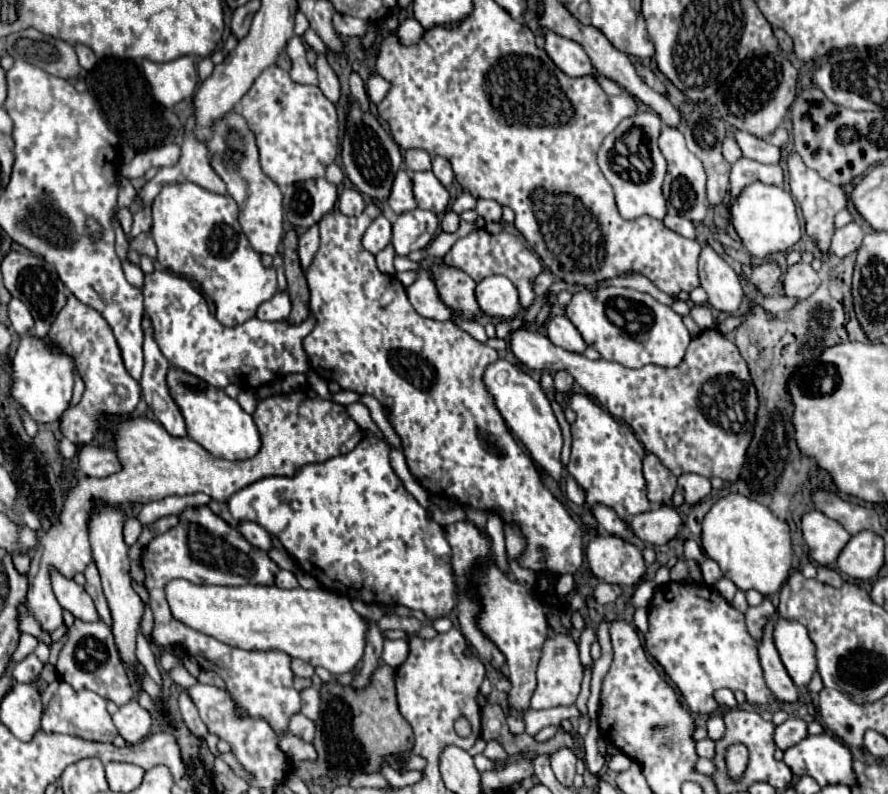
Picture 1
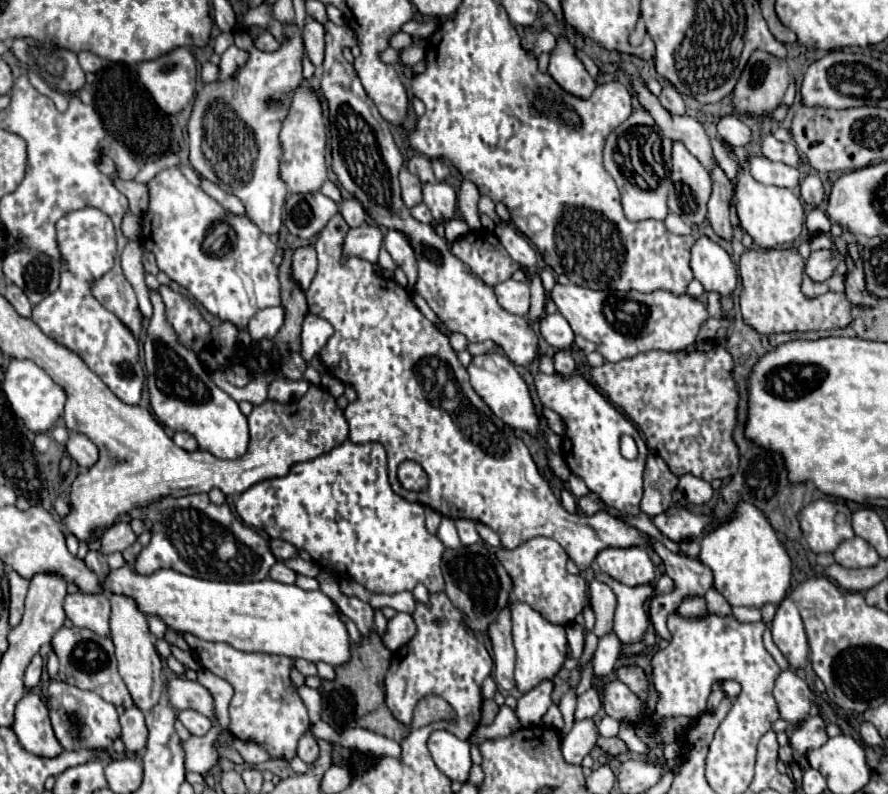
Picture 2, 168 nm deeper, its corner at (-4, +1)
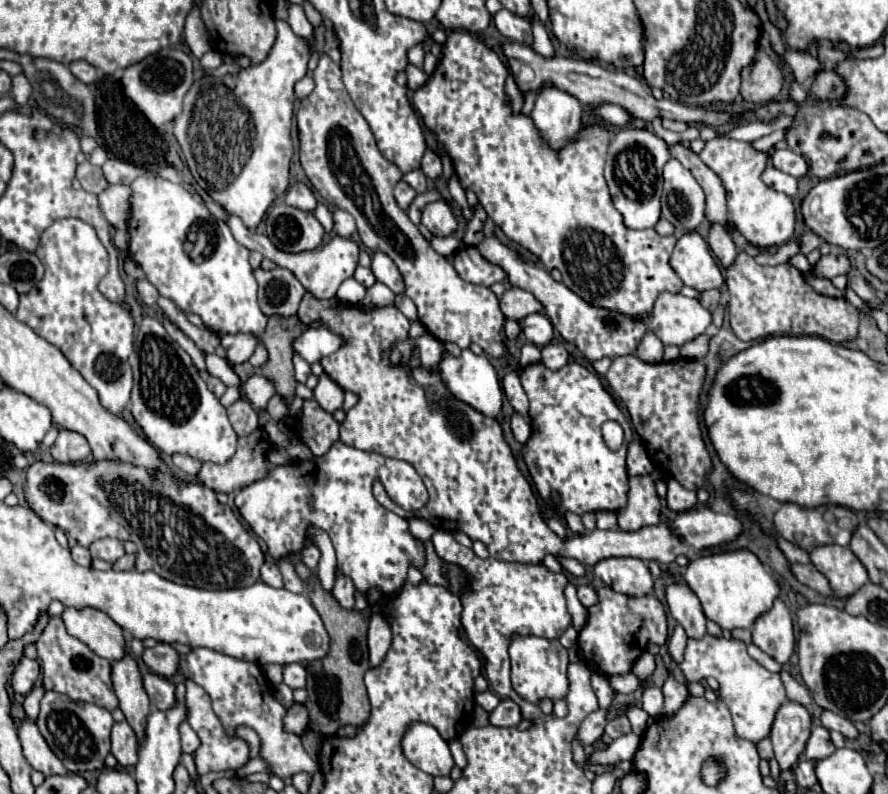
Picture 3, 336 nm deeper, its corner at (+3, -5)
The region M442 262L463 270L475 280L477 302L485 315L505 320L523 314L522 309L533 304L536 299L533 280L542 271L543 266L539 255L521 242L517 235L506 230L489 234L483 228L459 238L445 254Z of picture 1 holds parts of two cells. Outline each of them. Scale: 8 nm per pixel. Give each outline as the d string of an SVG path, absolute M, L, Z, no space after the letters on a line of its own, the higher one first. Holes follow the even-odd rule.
M483 228L475 230L464 238L459 238L453 247L447 252L442 260L447 266L459 268L469 274L475 283L488 278L488 276L502 275L517 287L521 307L528 308L536 299L533 293L533 280L542 271L542 261L534 250L530 250L521 239L506 230L498 234L489 234Z
M493 275L481 280L475 294L485 315L511 320L523 314L517 287L505 276Z

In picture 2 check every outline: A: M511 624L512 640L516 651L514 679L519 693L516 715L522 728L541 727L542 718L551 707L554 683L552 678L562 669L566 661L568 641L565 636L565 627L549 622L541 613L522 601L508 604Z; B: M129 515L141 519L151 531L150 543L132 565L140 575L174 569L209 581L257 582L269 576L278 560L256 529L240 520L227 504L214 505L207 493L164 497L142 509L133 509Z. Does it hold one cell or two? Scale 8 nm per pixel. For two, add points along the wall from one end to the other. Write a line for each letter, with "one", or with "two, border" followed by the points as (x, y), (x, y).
A: two, border (551, 679), (545, 678), (526, 692), (519, 694)
B: one

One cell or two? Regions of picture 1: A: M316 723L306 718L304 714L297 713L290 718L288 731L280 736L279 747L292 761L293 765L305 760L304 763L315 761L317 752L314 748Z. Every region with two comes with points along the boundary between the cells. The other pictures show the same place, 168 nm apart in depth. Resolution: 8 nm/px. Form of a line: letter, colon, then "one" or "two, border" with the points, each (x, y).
A: two, border (288, 731), (304, 741), (313, 743)

